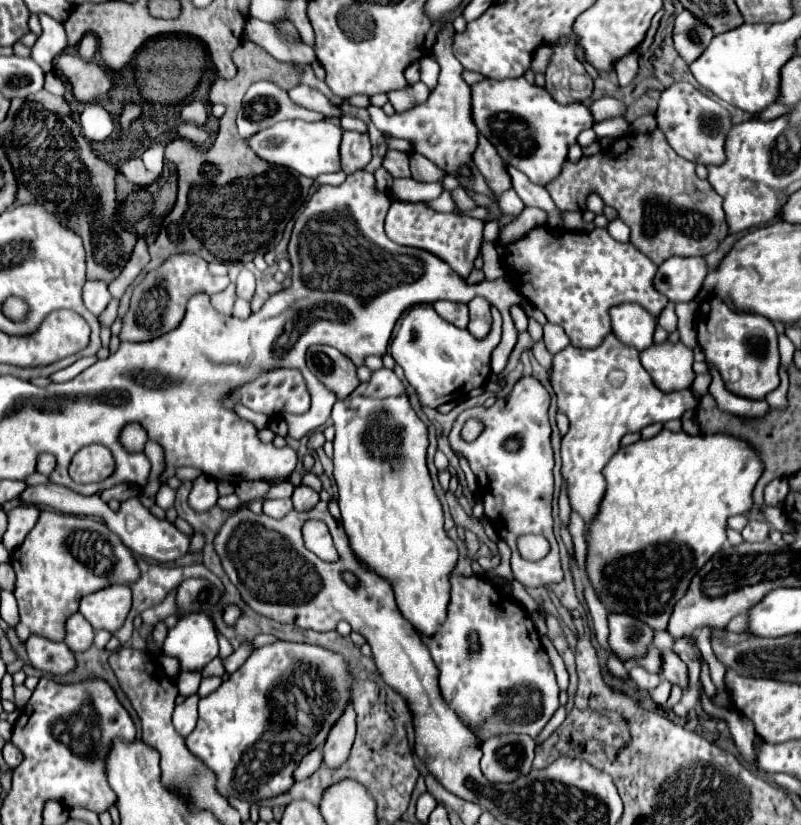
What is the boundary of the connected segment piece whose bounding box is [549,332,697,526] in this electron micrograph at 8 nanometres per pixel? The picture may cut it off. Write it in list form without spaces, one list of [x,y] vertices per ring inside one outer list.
[[[609,332],[597,348],[579,350],[567,346],[563,352],[555,354],[549,382],[557,396],[559,412],[567,414],[571,422],[561,442],[561,472],[567,482],[569,504],[587,526],[599,512],[607,488],[603,468],[619,450],[621,438],[629,432],[641,432],[649,424],[681,418],[685,410],[697,406],[691,390],[661,392],[641,366],[639,352],[623,344],[613,332]]]

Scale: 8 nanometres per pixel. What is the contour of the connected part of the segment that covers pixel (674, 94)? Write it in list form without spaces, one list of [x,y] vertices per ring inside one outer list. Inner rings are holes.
[[[673,82],[667,90],[663,90],[655,116],[659,130],[681,158],[703,166],[721,166],[725,162],[725,138],[733,128],[733,116],[723,104],[705,96],[693,84]]]

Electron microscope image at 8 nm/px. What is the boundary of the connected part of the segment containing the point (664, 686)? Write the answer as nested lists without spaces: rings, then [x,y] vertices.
[[[661,680],[661,684],[659,684],[655,690],[647,692],[647,696],[649,696],[657,706],[663,706],[663,704],[667,702],[667,698],[669,698],[669,692],[671,692],[671,684],[669,684],[667,680]]]

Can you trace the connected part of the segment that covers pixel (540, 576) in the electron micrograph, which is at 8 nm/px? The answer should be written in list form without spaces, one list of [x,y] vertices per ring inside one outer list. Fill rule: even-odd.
[[[523,376],[511,390],[509,396],[499,398],[495,406],[483,408],[475,406],[459,414],[455,420],[449,444],[455,454],[467,458],[469,468],[477,476],[477,486],[483,498],[485,516],[489,524],[497,530],[499,538],[511,548],[511,568],[515,580],[527,588],[547,586],[551,582],[563,580],[563,570],[559,562],[559,546],[553,536],[553,448],[551,448],[551,424],[549,424],[549,392],[533,376]],[[481,418],[485,422],[483,434],[475,442],[465,442],[461,438],[461,428],[465,420]],[[521,534],[541,534],[549,540],[551,550],[539,562],[527,562],[517,552],[517,538]]]

